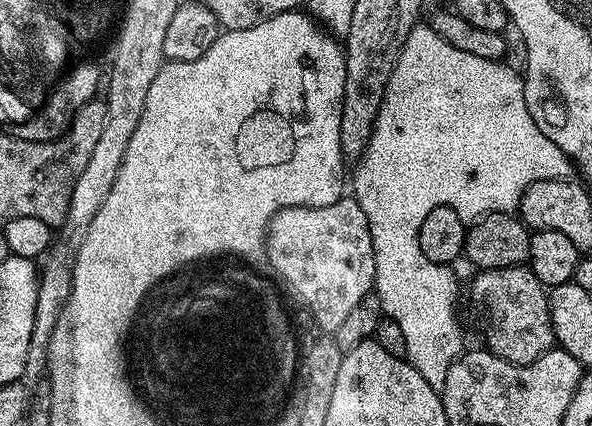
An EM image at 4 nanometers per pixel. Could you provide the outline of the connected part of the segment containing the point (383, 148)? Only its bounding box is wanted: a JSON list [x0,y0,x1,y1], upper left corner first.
[352,22,572,390]

